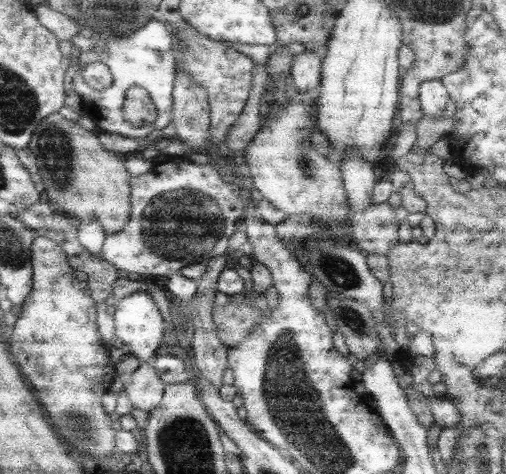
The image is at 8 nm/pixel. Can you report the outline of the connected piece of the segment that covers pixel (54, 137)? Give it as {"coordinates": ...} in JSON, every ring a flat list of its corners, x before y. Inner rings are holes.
{"coordinates":[[58,113,49,114,34,128,33,136,27,149,36,157,36,166,42,184,34,185,34,189,42,193,43,199,49,203,55,213,63,214,74,220,76,224,97,222,103,228,105,236,120,232,130,218,130,176,124,169,124,163,113,152,106,151,99,144,96,132,82,129,76,123,69,122],[58,178,64,182,58,184]]}

